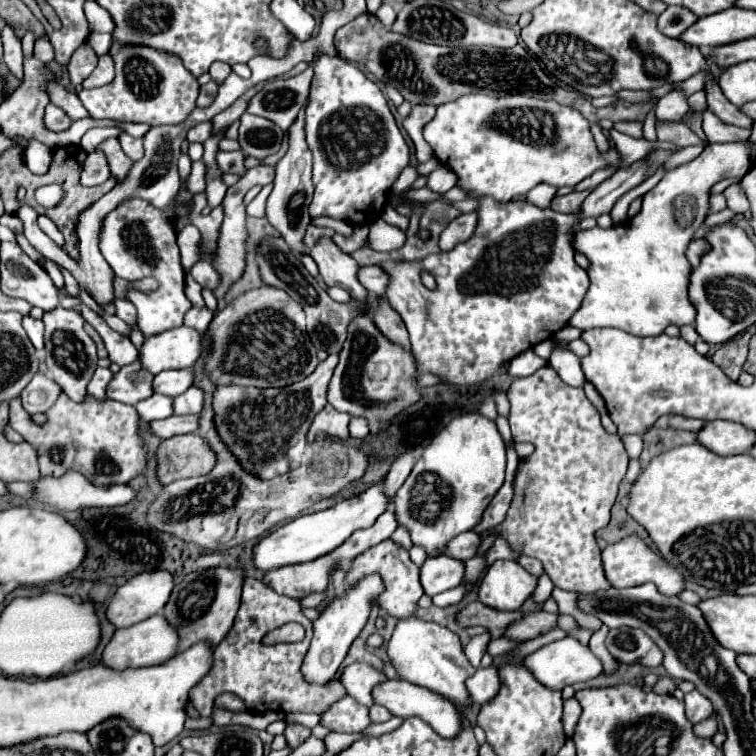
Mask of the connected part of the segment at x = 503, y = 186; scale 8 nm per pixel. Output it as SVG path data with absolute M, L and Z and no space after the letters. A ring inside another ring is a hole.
M463 95L455 101L437 107L435 117L423 127L423 137L431 145L439 163L453 169L453 173L457 175L457 187L465 189L467 195L471 193L471 197L487 195L499 203L521 199L531 191L531 187L539 183L549 183L555 187L573 187L601 167L619 167L619 153L615 151L615 147L611 147L603 155L597 153L593 135L589 131L589 121L575 107L565 107L555 101L543 101L527 95Z

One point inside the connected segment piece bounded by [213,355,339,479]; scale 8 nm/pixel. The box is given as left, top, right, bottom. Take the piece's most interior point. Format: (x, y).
(266, 428)

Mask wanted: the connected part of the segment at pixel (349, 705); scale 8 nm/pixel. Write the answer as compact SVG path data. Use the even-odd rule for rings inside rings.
M345 695L335 701L323 715L321 725L337 733L358 733L371 725L369 707L357 703L353 697Z

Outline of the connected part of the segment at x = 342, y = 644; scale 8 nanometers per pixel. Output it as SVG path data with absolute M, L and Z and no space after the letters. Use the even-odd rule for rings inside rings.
M365 577L365 581L361 581L361 585L355 587L347 587L347 597L339 599L335 597L319 615L319 619L313 623L315 635L311 641L311 647L303 659L301 665L301 673L305 677L307 683L311 685L327 685L339 671L351 643L355 641L355 637L361 633L363 625L367 623L369 611L373 607L373 597L377 597L377 593L381 593L383 585L381 585L381 577Z

